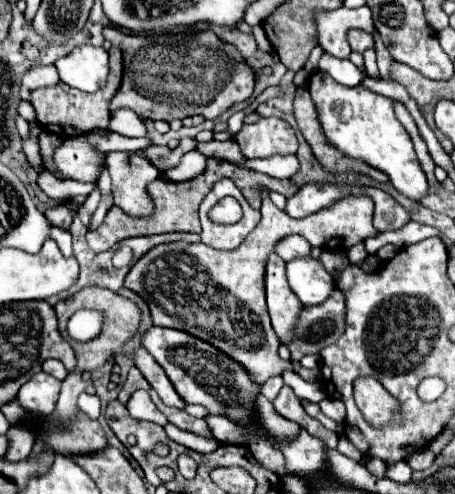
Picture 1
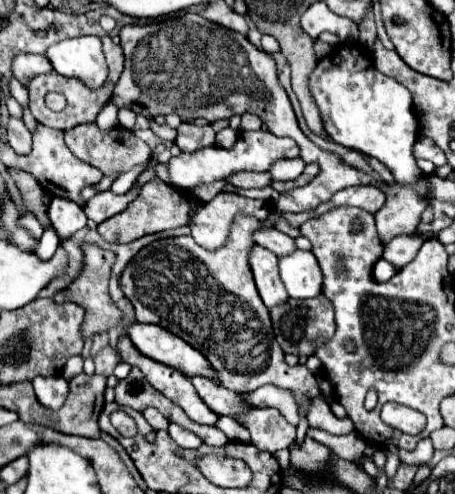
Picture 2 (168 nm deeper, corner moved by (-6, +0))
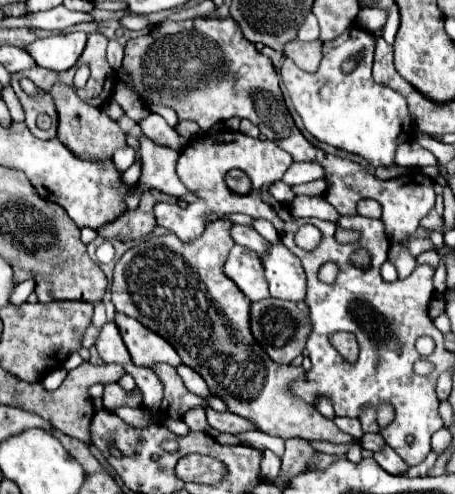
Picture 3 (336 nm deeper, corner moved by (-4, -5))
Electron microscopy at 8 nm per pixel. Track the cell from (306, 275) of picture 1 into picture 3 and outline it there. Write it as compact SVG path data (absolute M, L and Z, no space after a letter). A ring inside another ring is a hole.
M273 244L269 254L263 258L265 278L273 298L279 300L305 300L305 272L301 262L283 244Z

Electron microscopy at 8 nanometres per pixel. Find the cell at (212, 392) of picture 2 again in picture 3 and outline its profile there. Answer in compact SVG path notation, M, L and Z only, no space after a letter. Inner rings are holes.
M179 366L177 372L179 372L179 376L183 378L183 382L185 382L185 386L187 386L189 392L193 392L193 394L197 394L199 398L203 398L205 402L209 402L211 392L209 392L205 380L201 380L201 376L199 376L195 370L191 370L189 366Z

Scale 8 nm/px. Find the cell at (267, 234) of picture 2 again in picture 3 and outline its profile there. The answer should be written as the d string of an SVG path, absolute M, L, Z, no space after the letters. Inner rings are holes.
M235 224L235 226L231 228L231 236L233 236L233 240L235 240L237 244L247 246L247 248L251 248L253 252L257 252L257 254L261 254L261 256L269 250L269 242L267 242L255 228L251 228L251 226Z

